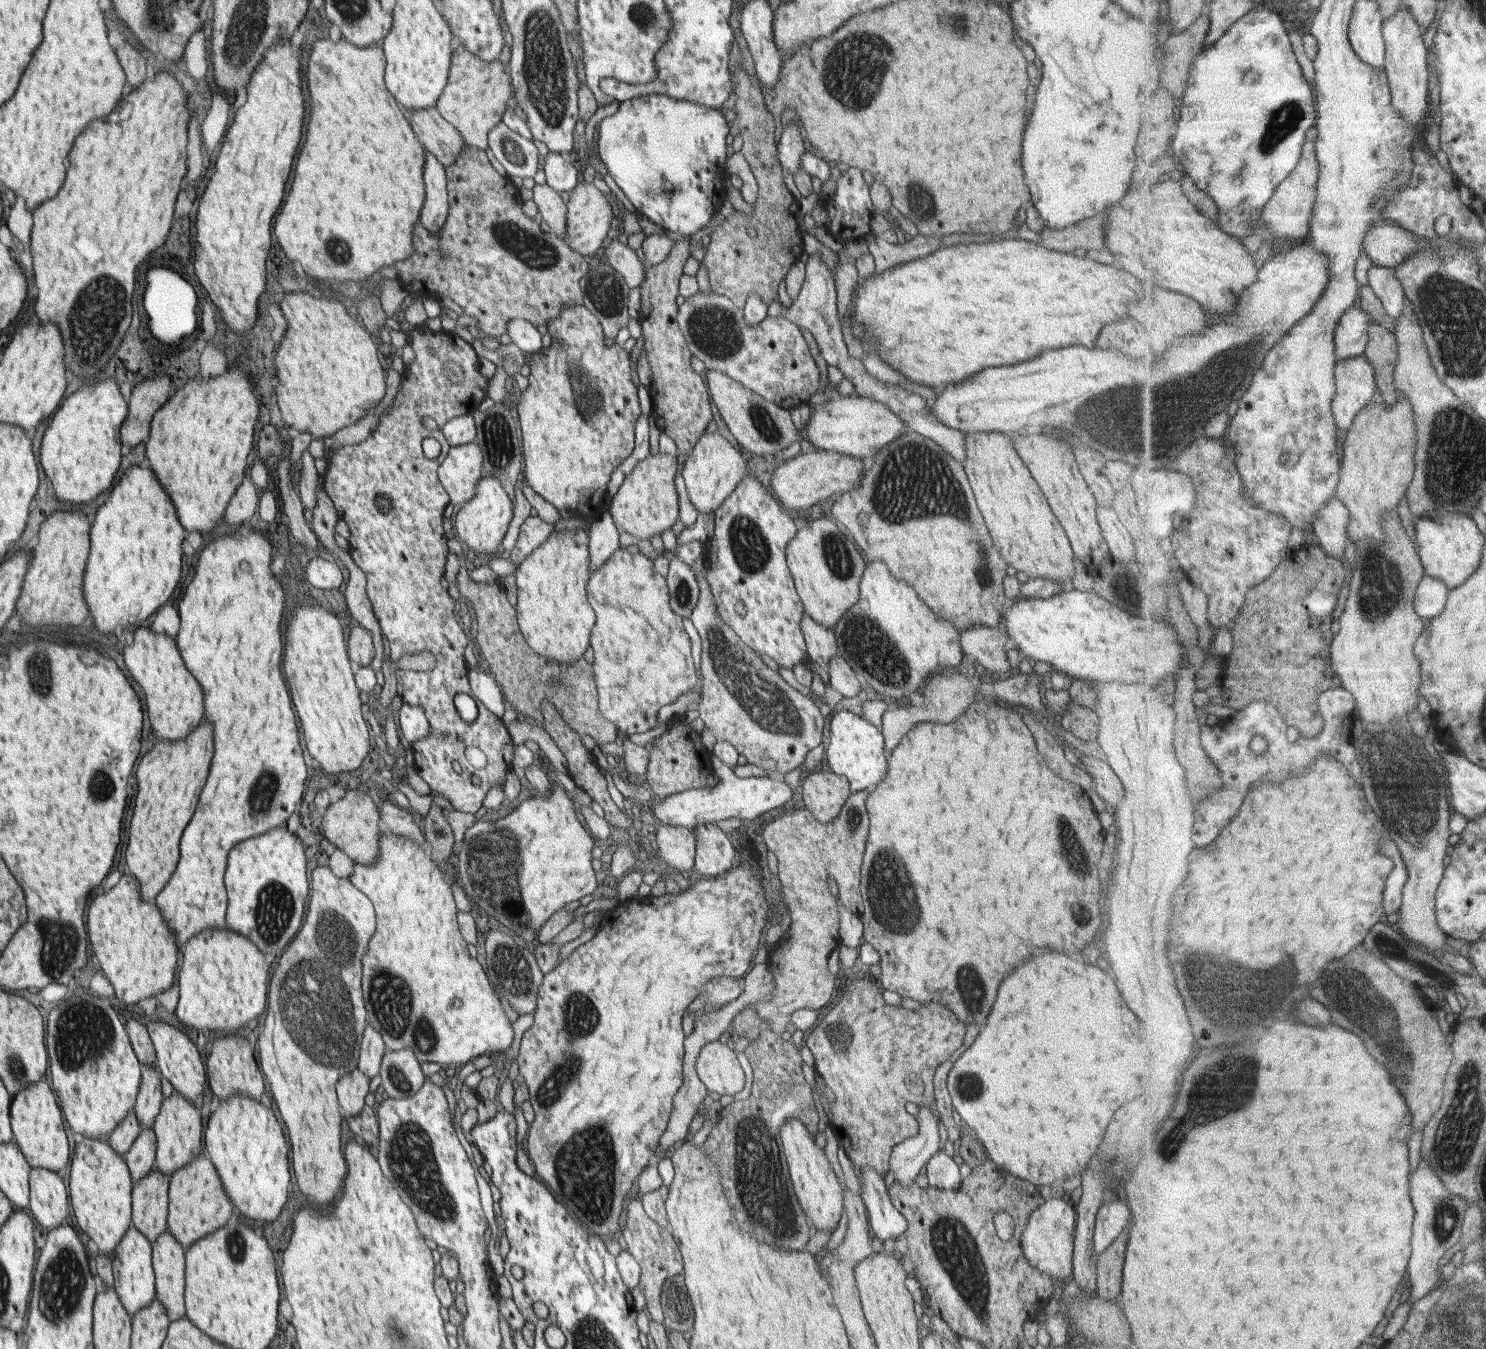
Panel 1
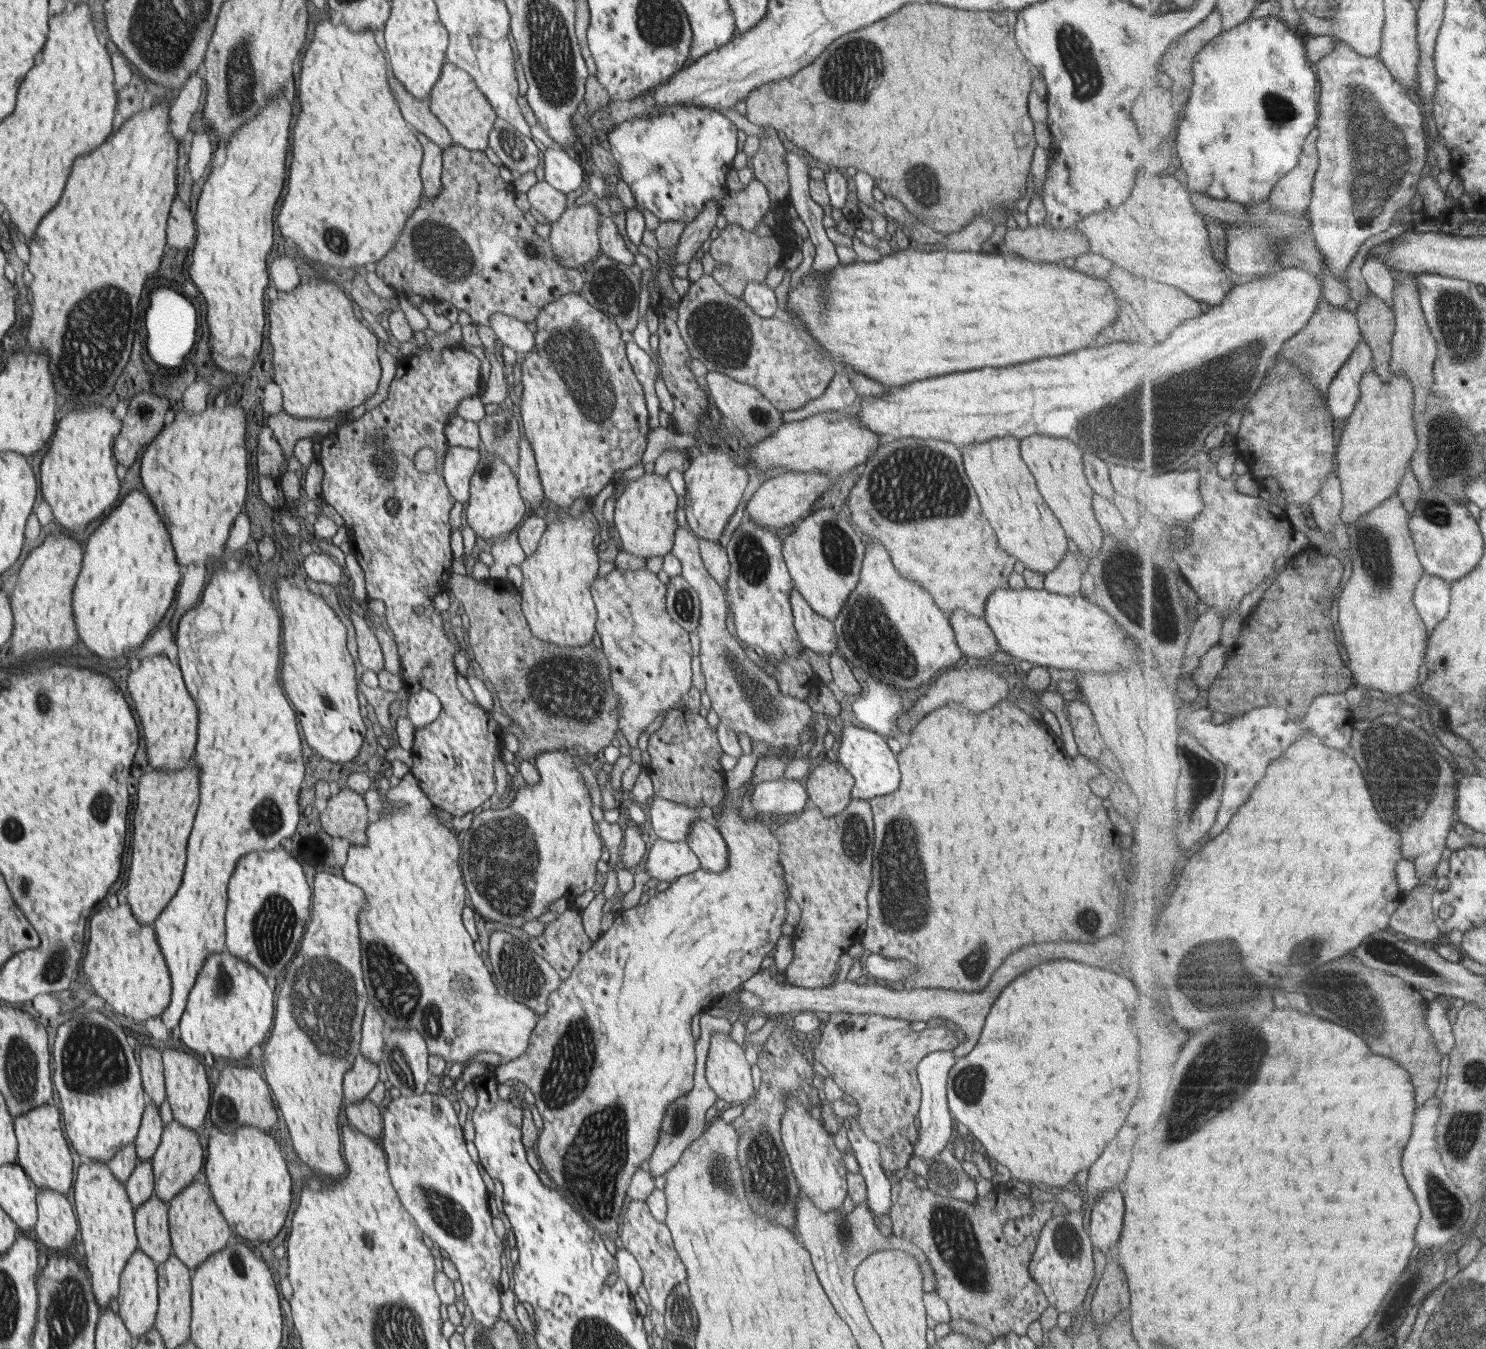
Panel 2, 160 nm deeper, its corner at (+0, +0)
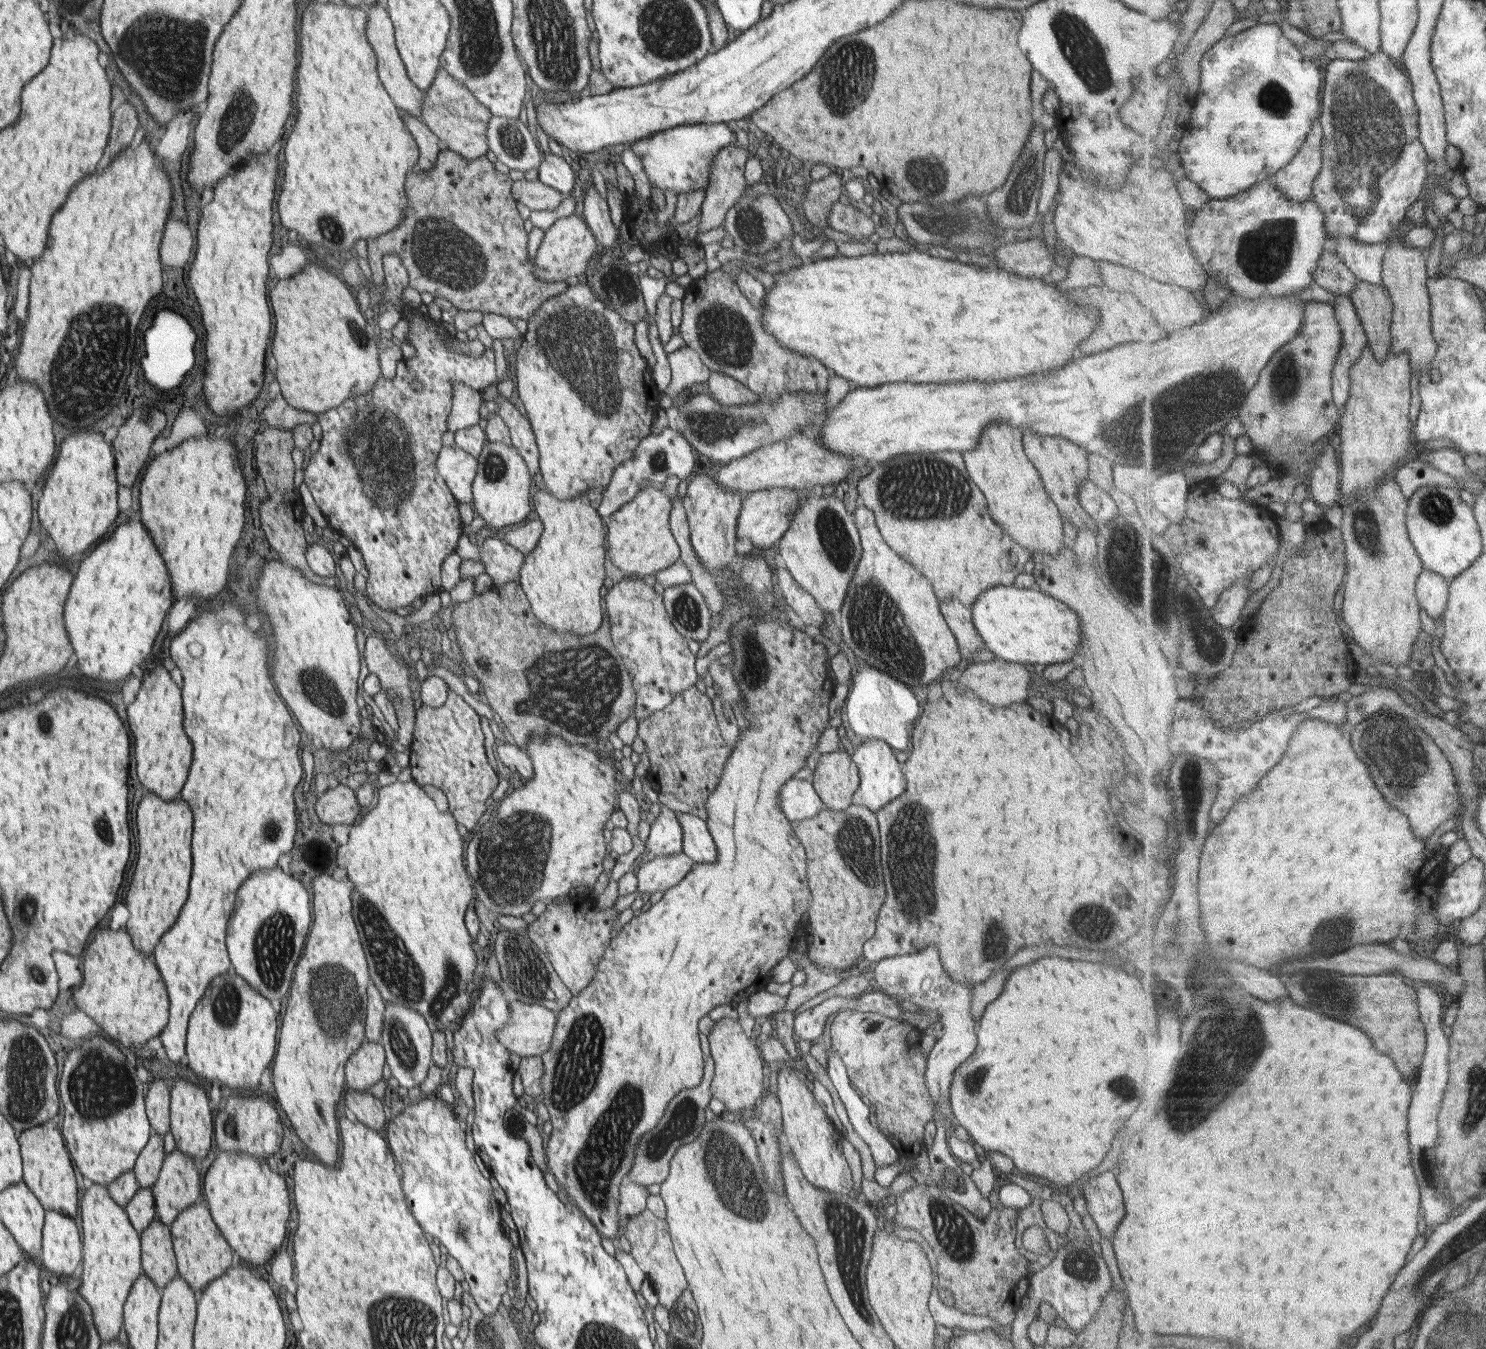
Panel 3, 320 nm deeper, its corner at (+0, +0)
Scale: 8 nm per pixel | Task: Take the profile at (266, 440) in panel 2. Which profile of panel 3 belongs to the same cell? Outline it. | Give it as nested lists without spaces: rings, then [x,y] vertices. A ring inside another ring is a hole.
[[[268,427],[261,429],[261,433],[264,439],[259,444],[255,444],[254,458],[257,460],[257,470],[260,472],[270,496],[268,503],[261,502],[260,505],[262,513],[265,513],[270,508],[270,515],[262,516],[262,530],[266,530],[266,538],[272,544],[272,548],[278,552],[276,557],[283,563],[292,564],[310,582],[334,588],[337,579],[335,577],[318,577],[312,572],[305,558],[305,550],[308,545],[306,537],[304,537],[304,528],[302,527],[302,513],[305,510],[298,490],[294,487],[294,472],[297,470],[292,459],[292,450],[299,444],[296,442],[293,432],[289,430]]]

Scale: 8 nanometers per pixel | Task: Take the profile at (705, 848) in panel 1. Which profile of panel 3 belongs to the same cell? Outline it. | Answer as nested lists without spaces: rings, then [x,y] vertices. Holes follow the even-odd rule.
[[[676,813],[683,830],[683,852],[696,863],[713,863],[718,850],[706,821],[693,814]]]

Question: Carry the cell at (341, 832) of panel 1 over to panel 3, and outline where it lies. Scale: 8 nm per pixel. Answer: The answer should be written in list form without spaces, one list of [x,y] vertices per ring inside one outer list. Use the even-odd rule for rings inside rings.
[[[335,785],[324,791],[315,802],[317,817],[326,824],[352,825],[360,816],[355,790],[348,785]]]

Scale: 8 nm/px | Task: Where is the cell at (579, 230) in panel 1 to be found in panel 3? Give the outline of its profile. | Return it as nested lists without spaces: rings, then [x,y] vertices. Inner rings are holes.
[[[577,216],[562,218],[548,231],[537,249],[535,261],[533,263],[533,273],[540,280],[547,282],[560,282],[561,280],[578,280],[585,278],[592,270],[592,254],[596,250],[596,239],[590,231],[586,221]]]

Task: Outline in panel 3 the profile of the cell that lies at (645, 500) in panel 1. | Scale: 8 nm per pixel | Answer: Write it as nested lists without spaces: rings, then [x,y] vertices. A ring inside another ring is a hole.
[[[652,486],[638,491],[638,494],[622,508],[609,516],[608,556],[613,566],[626,576],[643,578],[655,576],[658,572],[674,564],[681,556],[681,548],[672,534],[669,518],[671,499],[667,493]]]

